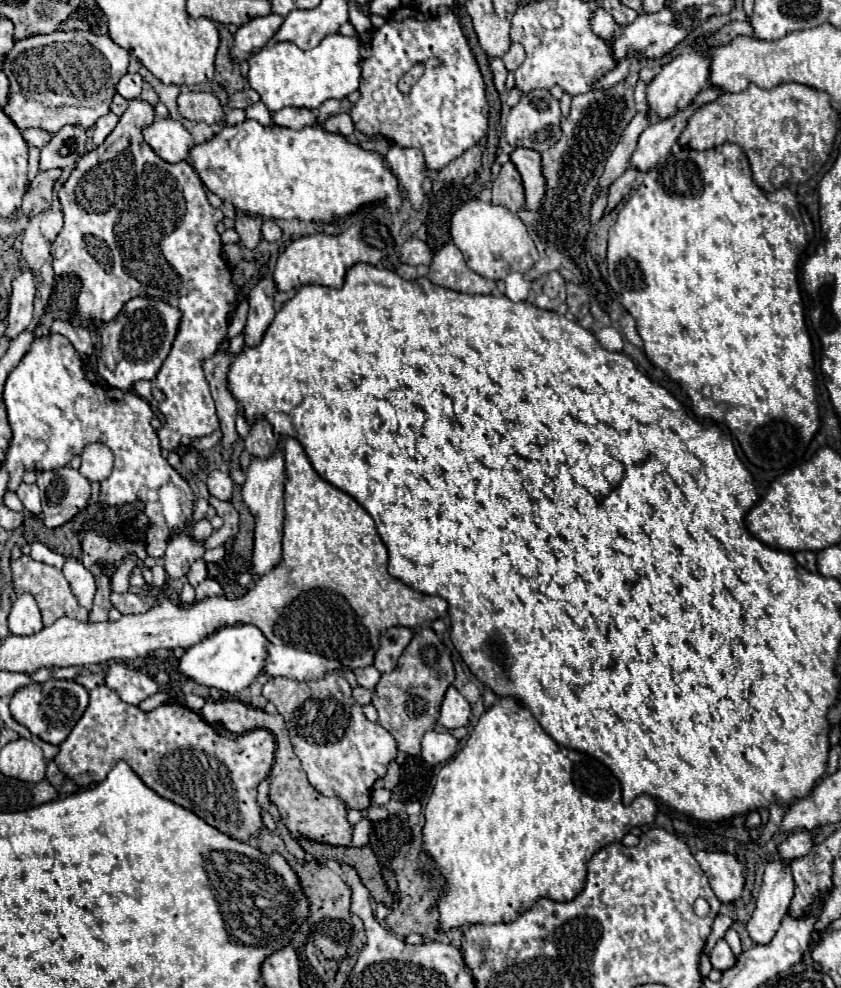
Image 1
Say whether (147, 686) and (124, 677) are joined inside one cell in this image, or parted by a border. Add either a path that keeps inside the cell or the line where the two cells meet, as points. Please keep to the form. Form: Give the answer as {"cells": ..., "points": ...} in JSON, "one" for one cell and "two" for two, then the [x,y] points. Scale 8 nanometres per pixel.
{"cells":"one","points":[[143,679]]}

